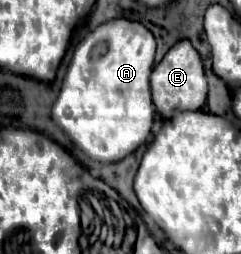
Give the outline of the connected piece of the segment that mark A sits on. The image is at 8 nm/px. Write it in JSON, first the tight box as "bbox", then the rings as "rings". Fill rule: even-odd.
{"bbox":[53,18,155,162],"rings":[[[125,18],[101,24],[77,46],[53,104],[53,120],[89,158],[119,162],[147,140],[155,116],[149,88],[153,58],[153,34],[141,22]],[[103,46],[105,52],[99,54]]]}

